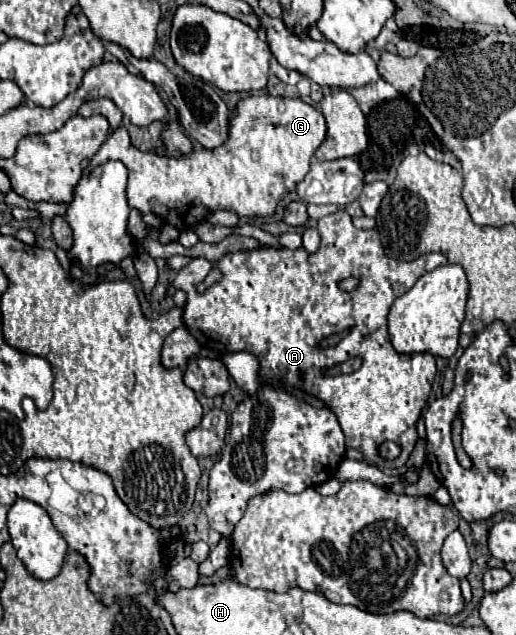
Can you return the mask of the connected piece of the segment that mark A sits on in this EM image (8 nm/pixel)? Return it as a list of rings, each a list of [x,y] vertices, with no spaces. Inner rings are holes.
[[[345,210],[323,216],[319,220],[319,236],[321,246],[315,254],[307,254],[305,248],[289,250],[271,246],[259,246],[249,252],[227,254],[217,262],[217,268],[223,274],[221,280],[207,288],[203,294],[197,292],[197,284],[203,282],[213,264],[205,258],[193,258],[193,262],[181,268],[177,278],[173,280],[175,288],[187,292],[187,304],[183,308],[185,328],[203,348],[217,352],[247,350],[257,356],[261,366],[261,378],[281,380],[289,388],[299,388],[323,400],[325,406],[337,414],[347,438],[347,448],[359,450],[365,464],[379,468],[401,468],[417,442],[417,420],[431,392],[431,382],[435,378],[435,358],[431,354],[395,352],[387,332],[387,314],[397,296],[407,292],[423,274],[435,270],[437,266],[445,266],[447,258],[439,252],[429,252],[421,254],[413,262],[391,260],[383,250],[379,232],[355,228],[351,216]],[[345,278],[357,278],[359,286],[353,292],[339,292],[339,282]],[[355,356],[363,360],[359,370],[339,376],[323,374],[323,368]],[[385,440],[393,440],[403,448],[401,456],[393,462],[383,460],[377,454],[379,444]]]

